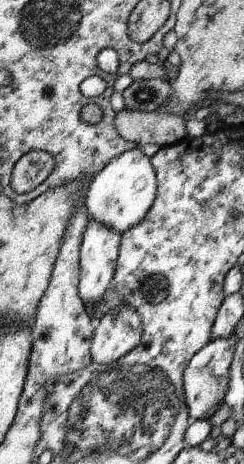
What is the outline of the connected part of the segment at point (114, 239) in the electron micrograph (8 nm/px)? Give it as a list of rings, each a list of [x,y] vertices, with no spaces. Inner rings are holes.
[[[89,218],[87,229],[84,230],[83,246],[80,249],[82,276],[79,278],[79,293],[85,307],[88,304],[102,302],[104,294],[112,288],[111,283],[114,281],[115,270],[118,268],[119,246],[121,244],[120,232]]]

